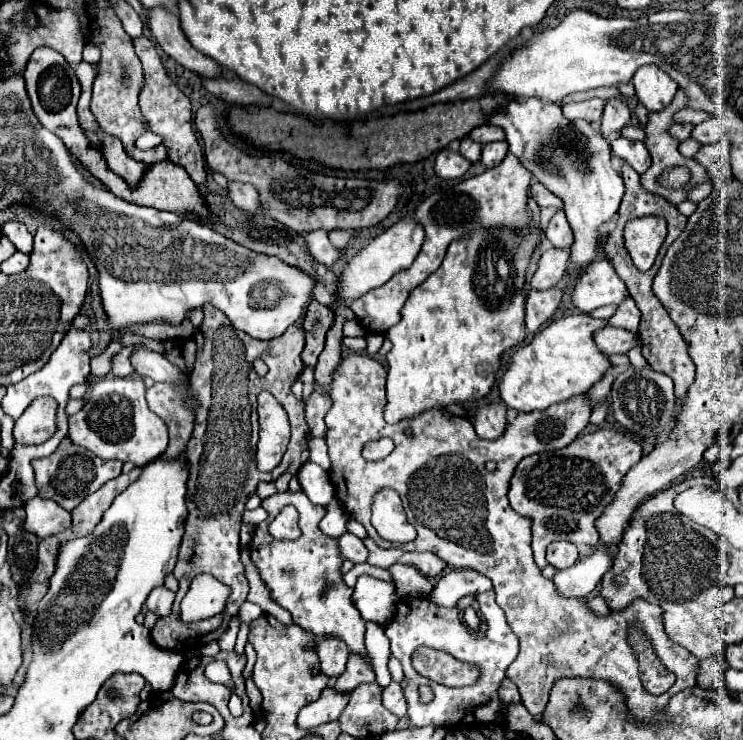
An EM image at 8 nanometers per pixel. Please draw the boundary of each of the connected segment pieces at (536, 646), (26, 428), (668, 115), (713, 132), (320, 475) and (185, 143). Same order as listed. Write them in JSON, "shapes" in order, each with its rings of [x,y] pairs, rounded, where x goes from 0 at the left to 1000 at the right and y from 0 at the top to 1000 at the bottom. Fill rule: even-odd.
{"shapes":[[[[472,478],[464,486],[459,486],[456,497],[448,505],[448,516],[445,516],[445,541],[448,549],[437,562],[437,573],[440,573],[440,603],[443,603],[443,619],[445,619],[445,635],[456,643],[462,643],[462,665],[454,665],[454,670],[462,676],[464,689],[480,700],[480,705],[486,705],[494,714],[497,727],[505,730],[507,738],[513,741],[526,741],[534,738],[537,743],[545,746],[583,746],[588,749],[594,757],[599,757],[604,765],[612,768],[639,768],[642,773],[647,773],[650,778],[655,778],[664,786],[664,797],[669,803],[669,814],[677,822],[682,841],[688,846],[688,851],[699,859],[699,886],[696,892],[685,900],[685,919],[690,919],[701,935],[701,949],[704,954],[712,959],[715,968],[725,968],[734,954],[736,954],[736,941],[744,930],[744,924],[755,916],[798,916],[798,919],[814,919],[822,927],[828,927],[833,932],[833,938],[838,941],[838,951],[847,959],[847,968],[855,976],[868,978],[882,962],[892,962],[892,957],[898,954],[900,943],[922,930],[935,927],[935,886],[930,881],[925,881],[922,876],[911,873],[892,851],[892,841],[890,841],[890,824],[882,816],[865,814],[865,811],[855,811],[844,824],[833,827],[833,830],[817,830],[812,835],[803,835],[795,830],[795,824],[790,822],[790,816],[785,811],[777,808],[760,808],[750,800],[747,789],[734,781],[728,776],[728,770],[723,768],[723,762],[717,759],[717,746],[715,746],[715,705],[712,700],[699,697],[682,676],[682,662],[685,662],[685,649],[688,641],[696,630],[696,624],[707,616],[715,616],[720,611],[734,611],[734,608],[750,608],[763,603],[769,595],[774,595],[782,581],[793,573],[793,562],[795,562],[795,541],[793,532],[779,532],[774,538],[766,538],[760,543],[752,543],[747,549],[739,549],[736,554],[728,557],[715,557],[715,559],[699,559],[677,584],[674,592],[669,595],[647,595],[637,576],[631,573],[631,568],[610,562],[607,568],[596,565],[594,554],[583,551],[583,554],[572,554],[564,562],[556,565],[545,565],[537,568],[534,573],[521,573],[515,568],[515,554],[521,546],[518,538],[518,514],[521,514],[521,500],[515,492],[510,492],[507,486],[502,486],[499,481],[489,481],[489,478]],[[553,581],[556,584],[556,595],[550,589],[545,589],[542,584]],[[515,589],[526,589],[532,597],[532,608],[510,624],[494,624],[486,616],[489,600],[497,595],[507,595]],[[655,624],[666,624],[669,632],[664,638],[658,638],[653,632]],[[513,659],[529,659],[537,665],[540,676],[542,676],[542,686],[548,692],[548,703],[559,711],[561,716],[561,727],[556,732],[548,735],[537,735],[537,732],[521,732],[515,730],[505,714],[497,705],[497,684],[502,681],[502,670],[513,662]],[[857,846],[865,859],[871,865],[879,865],[879,881],[882,886],[890,892],[890,897],[903,905],[911,919],[908,924],[890,941],[879,941],[873,938],[865,927],[860,916],[860,892],[857,884],[844,862],[847,849]]],[[[65,535],[48,538],[20,569],[17,592],[31,600],[55,600],[77,581],[77,543]]],[[[914,119],[911,127],[908,127],[908,132],[903,135],[903,141],[900,141],[898,146],[892,146],[890,151],[873,151],[871,168],[868,168],[868,173],[865,173],[865,176],[868,176],[868,189],[865,189],[865,192],[868,192],[868,197],[871,197],[871,203],[873,203],[873,208],[876,208],[876,224],[873,224],[873,230],[863,238],[863,251],[865,251],[871,259],[895,268],[903,278],[911,278],[911,276],[922,273],[922,270],[925,270],[925,262],[927,262],[925,257],[933,257],[933,254],[938,254],[938,251],[946,249],[946,246],[957,246],[957,238],[952,235],[952,230],[949,230],[941,219],[933,219],[933,216],[927,216],[927,214],[922,214],[922,211],[914,208],[914,189],[900,181],[903,170],[908,168],[908,165],[906,165],[906,154],[914,151],[914,149],[919,149],[919,146],[925,146],[925,127],[922,127],[919,119]],[[903,224],[922,224],[922,227],[930,230],[933,241],[930,241],[930,249],[927,249],[925,254],[917,254],[917,257],[895,257],[895,254],[890,254],[890,251],[884,249],[884,238],[887,238],[892,230],[903,227]]],[[[954,159],[952,165],[935,170],[933,178],[930,178],[930,184],[935,189],[941,189],[943,195],[960,195],[960,192],[968,192],[973,186],[973,173],[965,165],[965,159]]],[[[419,622],[405,630],[400,649],[421,681],[440,684],[445,678],[445,673],[451,670],[451,659],[445,654],[443,641],[429,627],[424,627]]],[[[190,49],[190,51],[179,54],[179,62],[182,62],[182,73],[187,76],[187,81],[192,86],[192,97],[195,97],[195,116],[187,127],[190,151],[198,159],[203,178],[219,184],[219,197],[227,205],[227,216],[246,224],[252,230],[252,235],[257,238],[257,243],[262,249],[271,249],[279,238],[279,230],[276,230],[276,216],[273,216],[273,200],[265,189],[260,168],[257,168],[257,138],[225,103],[225,97],[217,86],[217,78],[201,51]]]]}

